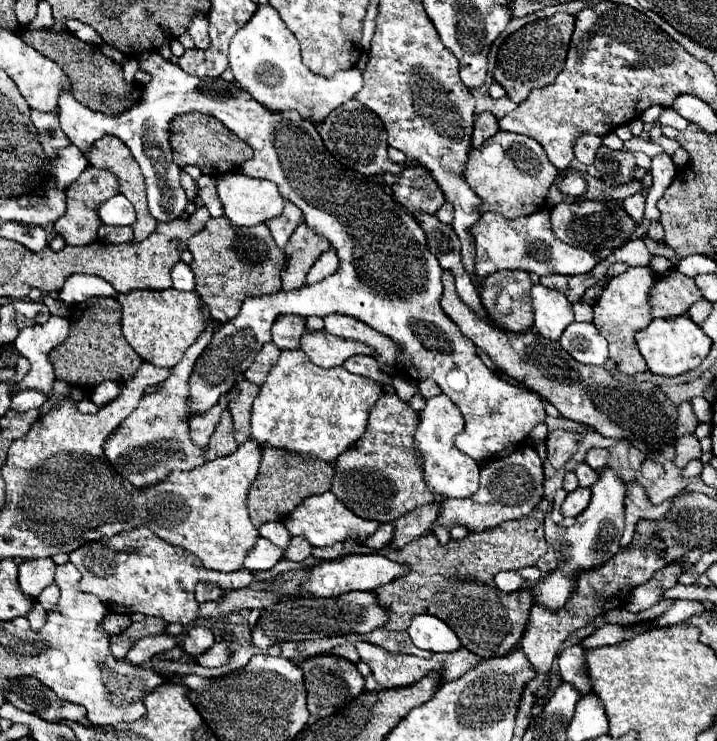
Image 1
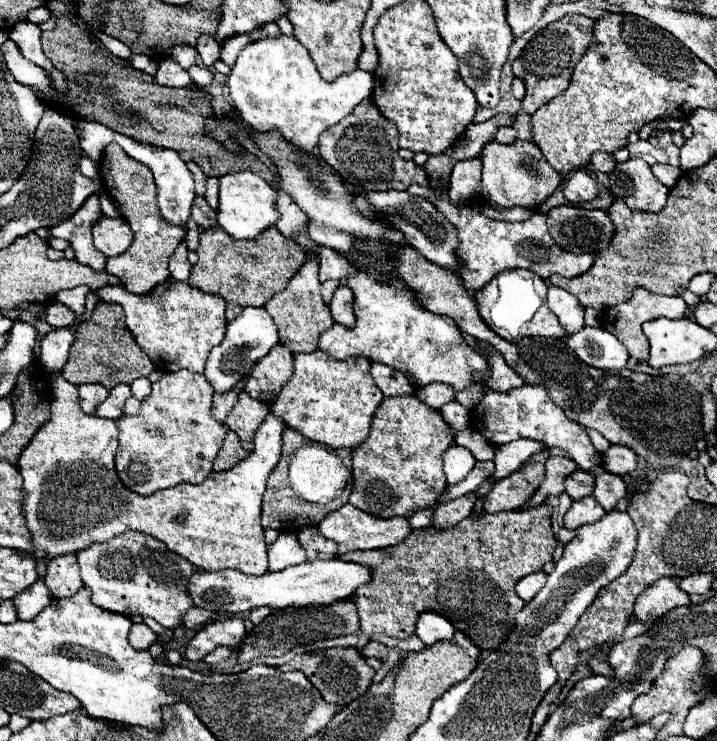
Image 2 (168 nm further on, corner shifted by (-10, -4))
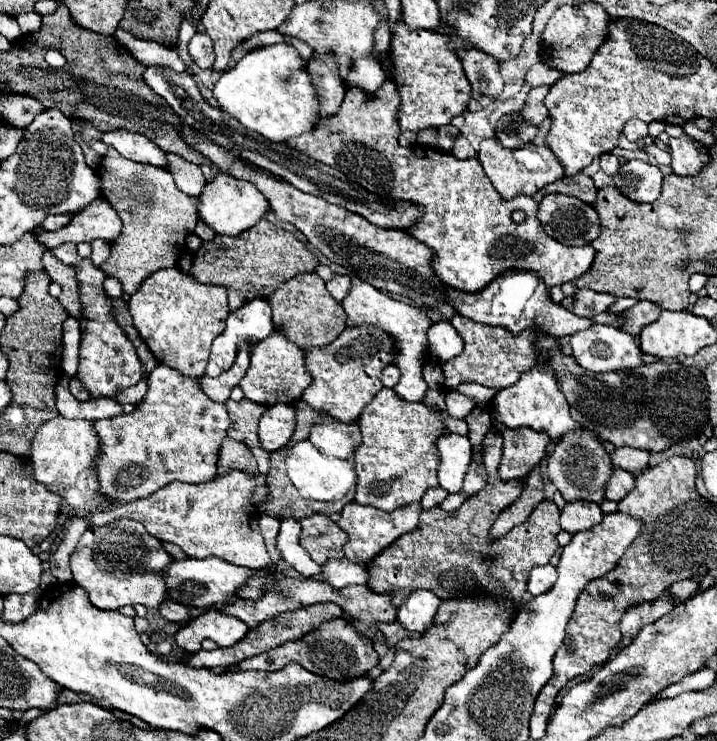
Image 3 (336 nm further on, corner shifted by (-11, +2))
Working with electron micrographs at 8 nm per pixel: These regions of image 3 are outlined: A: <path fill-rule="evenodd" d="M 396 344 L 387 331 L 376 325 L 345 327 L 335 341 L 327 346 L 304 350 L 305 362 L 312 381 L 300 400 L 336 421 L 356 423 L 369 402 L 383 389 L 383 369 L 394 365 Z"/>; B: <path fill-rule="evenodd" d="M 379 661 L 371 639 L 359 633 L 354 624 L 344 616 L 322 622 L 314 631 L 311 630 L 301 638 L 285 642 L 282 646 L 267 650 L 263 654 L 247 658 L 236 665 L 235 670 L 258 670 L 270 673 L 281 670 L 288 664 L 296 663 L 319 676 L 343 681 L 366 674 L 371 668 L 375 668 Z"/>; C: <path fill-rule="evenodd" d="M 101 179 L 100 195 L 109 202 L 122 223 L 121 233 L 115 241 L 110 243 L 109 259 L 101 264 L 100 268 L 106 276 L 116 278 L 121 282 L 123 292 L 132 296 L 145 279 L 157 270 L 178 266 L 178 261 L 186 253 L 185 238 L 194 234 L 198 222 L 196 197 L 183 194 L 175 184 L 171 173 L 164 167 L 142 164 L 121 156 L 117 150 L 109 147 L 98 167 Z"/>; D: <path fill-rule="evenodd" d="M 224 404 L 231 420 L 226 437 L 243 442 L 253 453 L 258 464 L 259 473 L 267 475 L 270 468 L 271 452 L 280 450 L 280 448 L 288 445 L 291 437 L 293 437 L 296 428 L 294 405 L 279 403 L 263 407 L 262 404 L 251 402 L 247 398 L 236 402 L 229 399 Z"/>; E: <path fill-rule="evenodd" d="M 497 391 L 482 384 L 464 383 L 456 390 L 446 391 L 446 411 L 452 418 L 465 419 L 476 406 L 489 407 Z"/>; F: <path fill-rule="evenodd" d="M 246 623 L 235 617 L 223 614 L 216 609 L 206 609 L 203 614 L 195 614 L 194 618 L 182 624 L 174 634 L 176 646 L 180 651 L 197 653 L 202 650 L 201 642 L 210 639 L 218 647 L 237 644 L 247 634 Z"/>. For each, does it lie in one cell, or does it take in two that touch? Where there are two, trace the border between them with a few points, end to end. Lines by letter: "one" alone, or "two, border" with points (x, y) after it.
A: one
B: one
C: one
D: two, border (266, 407), (258, 419), (257, 436), (261, 448), (270, 453)
E: two, border (456, 391), (468, 395), (477, 405)
F: one

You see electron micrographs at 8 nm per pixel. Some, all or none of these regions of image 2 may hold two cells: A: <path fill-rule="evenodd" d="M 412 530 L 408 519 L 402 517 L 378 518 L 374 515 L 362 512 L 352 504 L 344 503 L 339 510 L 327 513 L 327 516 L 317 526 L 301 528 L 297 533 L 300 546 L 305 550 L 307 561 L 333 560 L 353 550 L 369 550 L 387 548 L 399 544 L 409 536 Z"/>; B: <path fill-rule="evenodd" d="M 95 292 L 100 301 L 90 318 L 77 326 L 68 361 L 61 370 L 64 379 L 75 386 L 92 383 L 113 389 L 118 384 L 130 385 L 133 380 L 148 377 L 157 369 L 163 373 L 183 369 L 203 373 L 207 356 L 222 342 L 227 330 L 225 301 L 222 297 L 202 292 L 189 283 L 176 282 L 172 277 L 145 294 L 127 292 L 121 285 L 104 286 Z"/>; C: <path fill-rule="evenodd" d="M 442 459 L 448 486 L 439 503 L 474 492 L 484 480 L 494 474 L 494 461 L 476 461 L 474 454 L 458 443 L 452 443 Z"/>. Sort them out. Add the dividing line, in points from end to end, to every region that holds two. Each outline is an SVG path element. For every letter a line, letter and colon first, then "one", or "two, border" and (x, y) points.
A: two, border (317, 526), (317, 529), (325, 537), (334, 542), (337, 554)
B: two, border (100, 299), (112, 301), (121, 307), (124, 312), (127, 328), (139, 347), (157, 368)
C: two, border (476, 461), (461, 480), (448, 485)

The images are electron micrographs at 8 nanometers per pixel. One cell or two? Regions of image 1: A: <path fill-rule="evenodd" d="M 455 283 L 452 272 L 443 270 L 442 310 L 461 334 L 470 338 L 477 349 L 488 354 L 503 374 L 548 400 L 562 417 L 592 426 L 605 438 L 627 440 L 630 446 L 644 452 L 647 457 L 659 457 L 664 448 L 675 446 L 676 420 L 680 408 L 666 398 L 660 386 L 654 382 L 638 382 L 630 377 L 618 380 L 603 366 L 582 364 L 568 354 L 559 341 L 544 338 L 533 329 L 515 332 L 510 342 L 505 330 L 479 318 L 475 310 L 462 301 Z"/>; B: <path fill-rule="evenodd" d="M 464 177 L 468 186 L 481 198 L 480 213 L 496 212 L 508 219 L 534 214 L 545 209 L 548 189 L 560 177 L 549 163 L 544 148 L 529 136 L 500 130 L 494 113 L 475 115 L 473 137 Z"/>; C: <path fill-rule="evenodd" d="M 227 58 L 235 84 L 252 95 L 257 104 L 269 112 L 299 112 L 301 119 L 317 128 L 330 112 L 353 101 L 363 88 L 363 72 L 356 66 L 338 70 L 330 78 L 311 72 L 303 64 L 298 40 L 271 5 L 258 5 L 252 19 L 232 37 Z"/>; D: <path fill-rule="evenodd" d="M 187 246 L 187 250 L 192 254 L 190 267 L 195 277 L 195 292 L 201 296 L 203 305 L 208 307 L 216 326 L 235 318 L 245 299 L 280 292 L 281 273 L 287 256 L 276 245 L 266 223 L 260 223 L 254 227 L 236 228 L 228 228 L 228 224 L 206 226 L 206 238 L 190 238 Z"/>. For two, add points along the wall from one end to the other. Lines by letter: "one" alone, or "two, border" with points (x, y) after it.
A: one
B: two, border (500, 130), (477, 147), (472, 148)
C: one
D: one

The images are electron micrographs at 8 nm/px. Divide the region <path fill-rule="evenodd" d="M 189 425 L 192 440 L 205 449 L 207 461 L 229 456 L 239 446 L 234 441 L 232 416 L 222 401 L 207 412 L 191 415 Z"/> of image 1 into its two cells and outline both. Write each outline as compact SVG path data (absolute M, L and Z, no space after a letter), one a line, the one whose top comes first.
M222 401L212 405L207 412L196 413L189 418L192 440L200 448L205 449L216 425L218 425L223 410L226 408Z
M225 408L216 429L212 433L212 437L210 437L210 442L205 448L207 461L229 456L237 450L238 446L234 441L232 416L230 411Z

